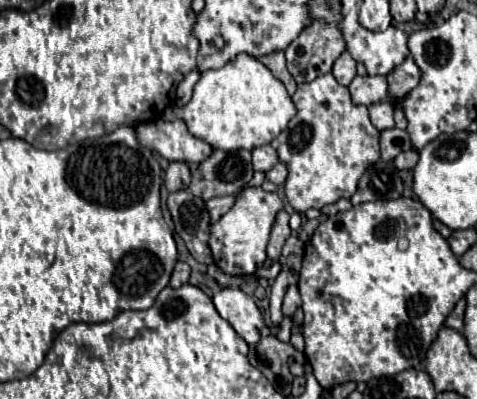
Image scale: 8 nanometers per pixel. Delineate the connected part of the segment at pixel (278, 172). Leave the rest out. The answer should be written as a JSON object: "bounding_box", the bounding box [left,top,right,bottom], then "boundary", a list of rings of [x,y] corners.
{"bounding_box":[265,163,287,185],"boundary":[[[277,163],[277,165],[275,165],[273,169],[269,169],[265,175],[267,175],[267,179],[273,181],[275,185],[283,185],[285,179],[287,179],[287,167],[285,167],[283,163]]]}

